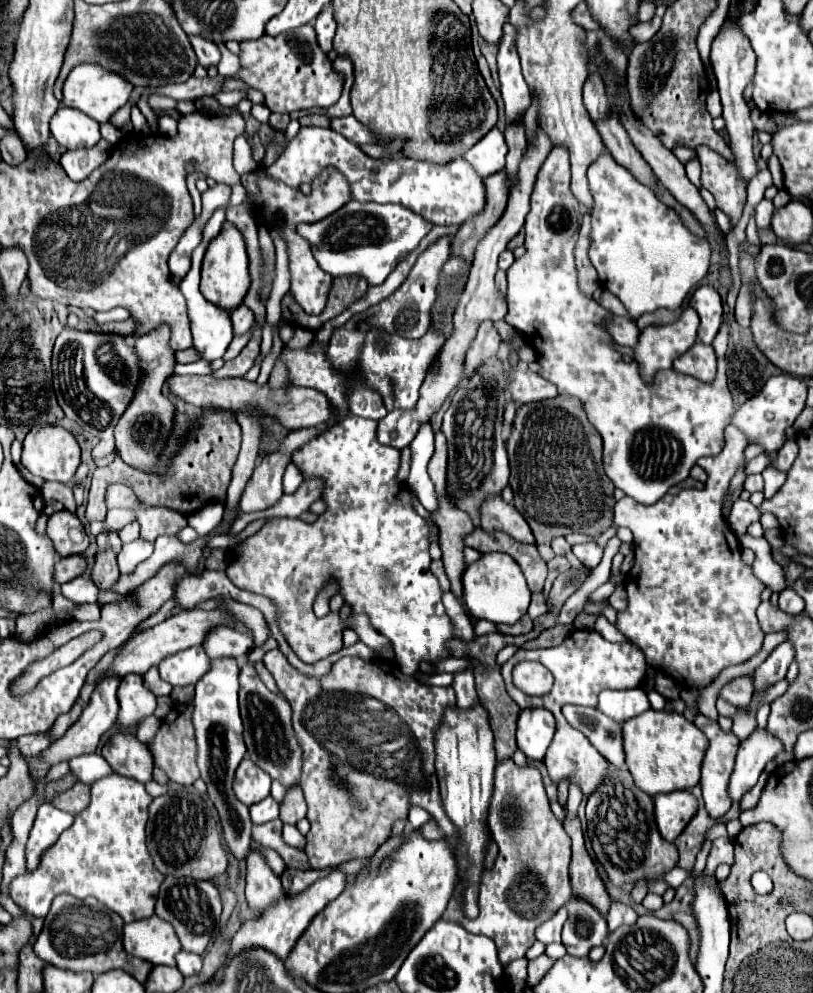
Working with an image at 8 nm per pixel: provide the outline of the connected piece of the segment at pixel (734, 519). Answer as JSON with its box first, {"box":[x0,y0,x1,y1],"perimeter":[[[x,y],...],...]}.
{"box":[727,498,760,537],"perimeter":[[[738,498],[733,503],[727,521],[734,534],[740,537],[747,532],[748,526],[759,521],[760,517],[760,511],[749,500]]]}

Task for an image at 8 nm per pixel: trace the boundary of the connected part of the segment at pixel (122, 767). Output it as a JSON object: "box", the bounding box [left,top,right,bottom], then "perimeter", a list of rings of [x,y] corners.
{"box":[101,732,153,784],"perimeter":[[[127,732],[113,734],[111,740],[103,746],[101,754],[119,776],[133,778],[141,784],[153,780],[153,756],[135,736]]]}

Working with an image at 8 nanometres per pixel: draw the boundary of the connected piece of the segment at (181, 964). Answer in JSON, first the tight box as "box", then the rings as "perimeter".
{"box":[175,950,201,976],"perimeter":[[[181,950],[175,958],[177,958],[177,968],[181,970],[183,976],[191,976],[201,970],[201,956],[197,956],[197,954]]]}

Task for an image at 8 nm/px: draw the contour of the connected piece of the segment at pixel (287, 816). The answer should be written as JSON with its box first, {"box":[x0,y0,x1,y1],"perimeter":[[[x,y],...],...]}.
{"box":[281,786,307,824],"perimeter":[[[293,786],[287,790],[283,804],[281,804],[281,822],[283,824],[297,824],[301,818],[305,818],[307,814],[307,804],[303,798],[303,792],[299,786]]]}

